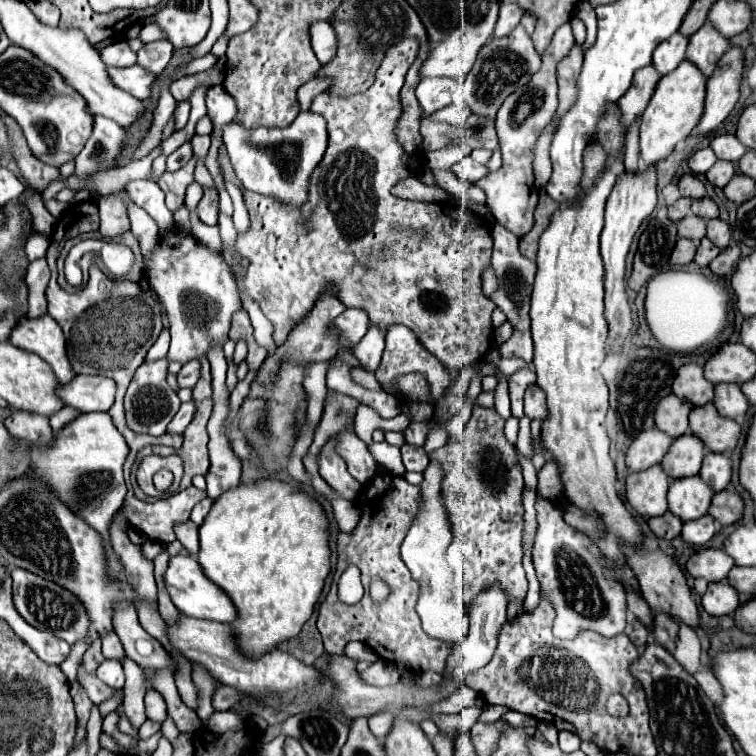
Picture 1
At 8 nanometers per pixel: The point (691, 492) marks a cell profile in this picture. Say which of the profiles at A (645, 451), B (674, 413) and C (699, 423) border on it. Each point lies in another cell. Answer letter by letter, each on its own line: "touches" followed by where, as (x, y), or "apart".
A: apart
B: apart
C: apart

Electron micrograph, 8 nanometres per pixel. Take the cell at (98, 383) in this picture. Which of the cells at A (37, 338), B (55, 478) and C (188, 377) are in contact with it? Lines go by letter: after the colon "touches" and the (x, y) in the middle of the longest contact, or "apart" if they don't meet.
A: touches (69, 380)
B: touches (94, 411)
C: apart

